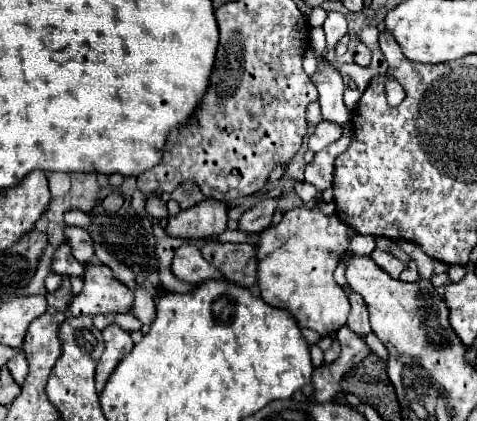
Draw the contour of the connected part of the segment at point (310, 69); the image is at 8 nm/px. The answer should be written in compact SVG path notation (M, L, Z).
M308 48L303 58L303 68L307 74L314 74L319 66L319 60L317 59L317 52Z

